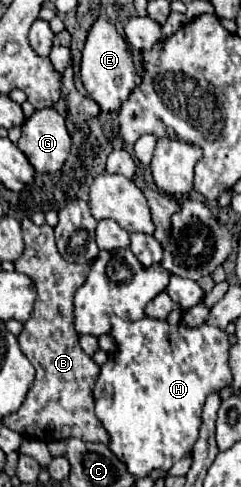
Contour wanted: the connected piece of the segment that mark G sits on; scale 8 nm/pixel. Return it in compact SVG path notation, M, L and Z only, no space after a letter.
M56 108L36 110L22 124L22 136L16 144L38 174L58 172L70 154L70 134L64 116Z

